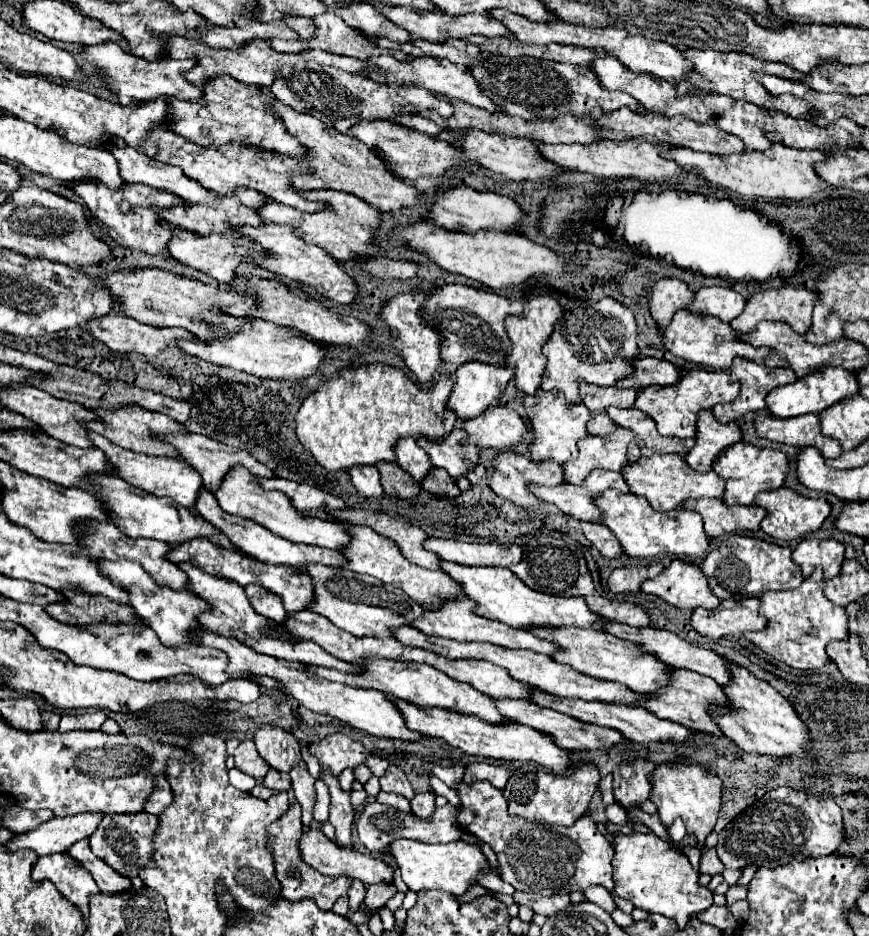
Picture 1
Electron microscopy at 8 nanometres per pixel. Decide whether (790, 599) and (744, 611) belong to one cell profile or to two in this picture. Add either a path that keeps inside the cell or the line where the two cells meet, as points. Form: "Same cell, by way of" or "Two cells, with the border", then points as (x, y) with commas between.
Two cells, with the border (743, 634), (750, 631), (761, 631), (767, 625), (767, 619), (764, 619), (764, 616), (759, 614), (760, 602), (758, 598)

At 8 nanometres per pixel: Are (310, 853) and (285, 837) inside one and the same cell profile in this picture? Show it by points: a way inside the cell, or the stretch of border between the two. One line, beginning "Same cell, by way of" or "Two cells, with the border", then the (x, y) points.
Two cells, with the border (304, 832), (301, 839), (297, 842), (297, 846), (299, 847), (300, 859), (305, 864), (308, 864), (311, 868), (325, 876), (346, 876), (352, 879)

